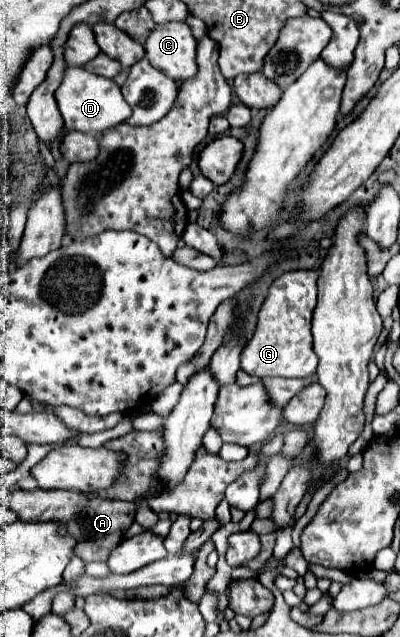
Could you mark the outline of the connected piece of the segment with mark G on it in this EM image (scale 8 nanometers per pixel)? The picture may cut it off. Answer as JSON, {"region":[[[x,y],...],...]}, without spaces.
{"region":[[[316,270],[284,272],[276,278],[268,290],[268,296],[258,312],[258,324],[254,336],[246,344],[240,366],[246,374],[256,378],[306,378],[314,376],[318,368],[318,356],[312,350],[312,310],[316,306]]]}

